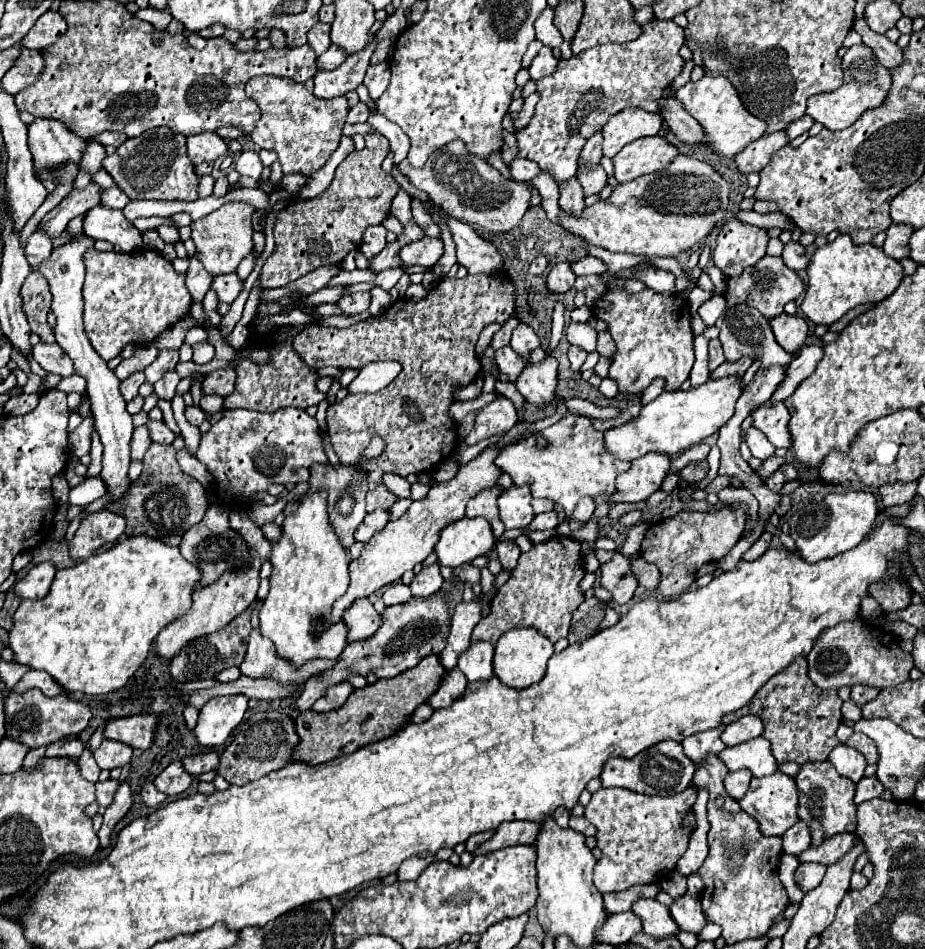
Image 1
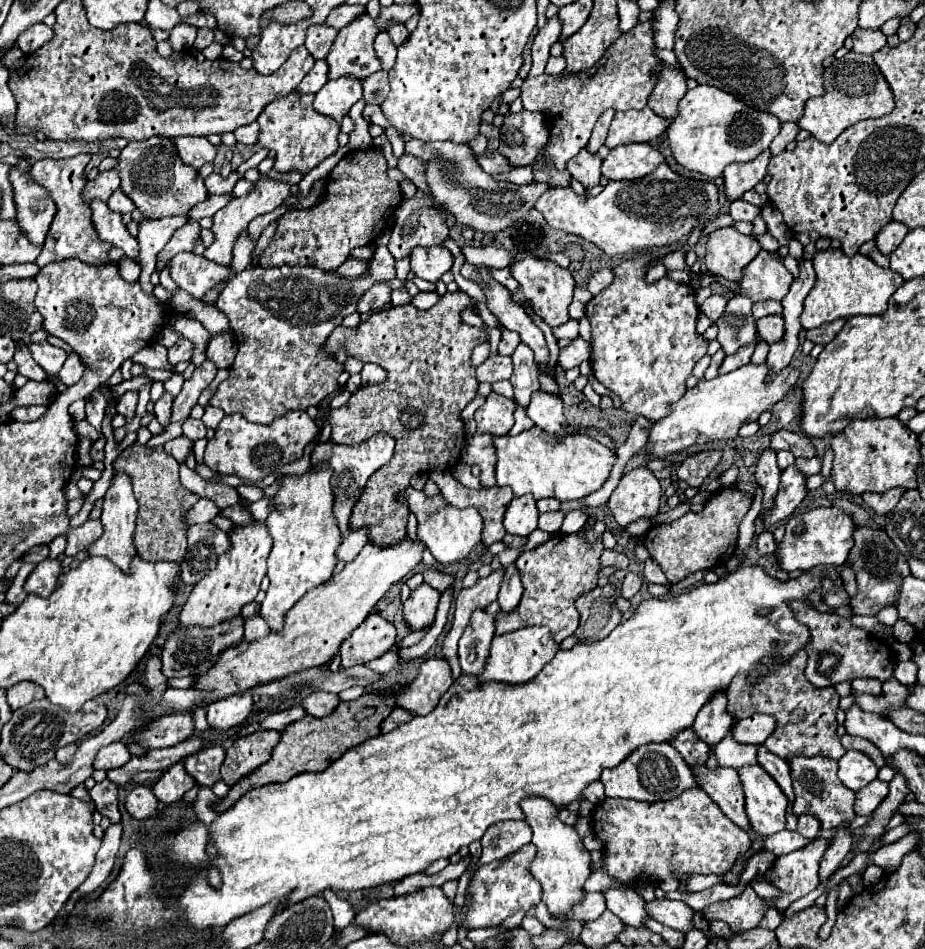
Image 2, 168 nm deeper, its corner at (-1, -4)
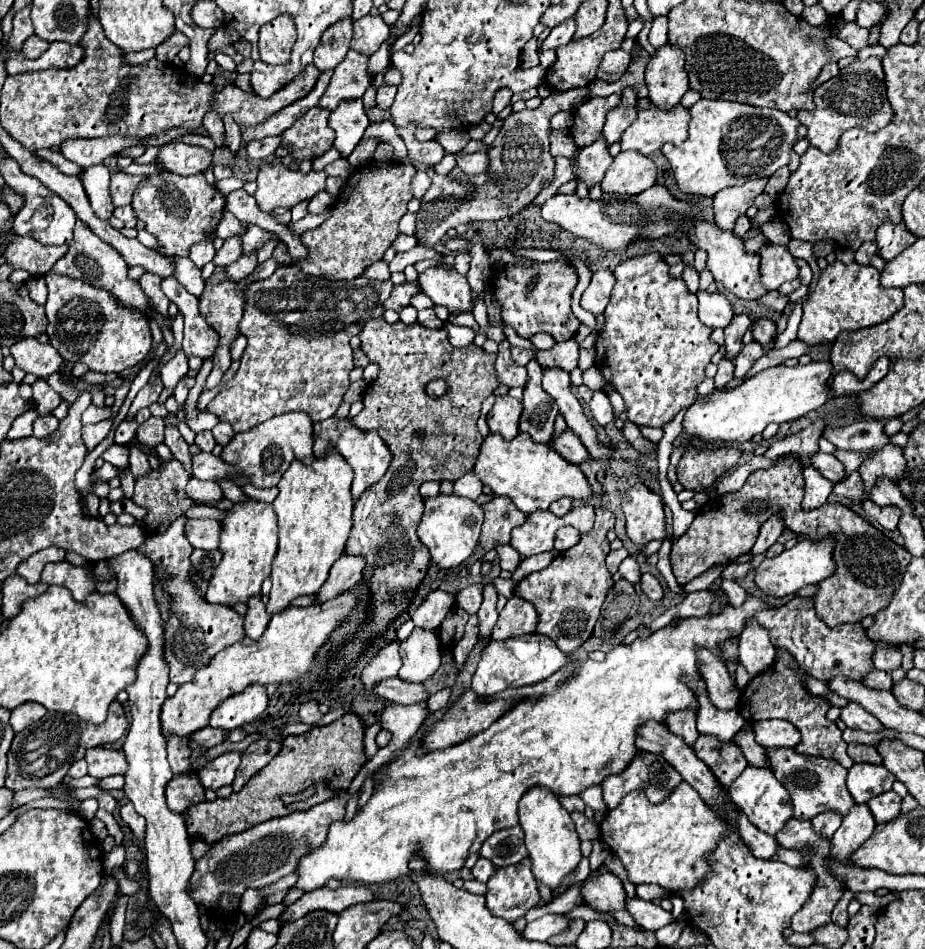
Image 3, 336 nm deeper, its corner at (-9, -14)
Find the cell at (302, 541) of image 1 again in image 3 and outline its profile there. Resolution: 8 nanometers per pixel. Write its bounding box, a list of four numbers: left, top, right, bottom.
[267,450,353,614]

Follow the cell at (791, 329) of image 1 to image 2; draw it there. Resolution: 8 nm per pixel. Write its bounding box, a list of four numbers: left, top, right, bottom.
[757,314,783,344]

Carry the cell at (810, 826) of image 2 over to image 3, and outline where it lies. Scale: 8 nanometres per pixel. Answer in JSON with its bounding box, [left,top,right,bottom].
[811,812,841,838]

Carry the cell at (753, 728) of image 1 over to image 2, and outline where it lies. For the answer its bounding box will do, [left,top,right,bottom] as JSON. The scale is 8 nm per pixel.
[733,714,777,744]

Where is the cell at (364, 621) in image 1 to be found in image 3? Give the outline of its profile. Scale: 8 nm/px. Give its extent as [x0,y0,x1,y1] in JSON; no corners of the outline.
[361,640,401,686]

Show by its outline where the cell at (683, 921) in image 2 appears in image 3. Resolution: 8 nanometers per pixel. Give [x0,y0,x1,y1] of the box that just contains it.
[627,898,675,930]

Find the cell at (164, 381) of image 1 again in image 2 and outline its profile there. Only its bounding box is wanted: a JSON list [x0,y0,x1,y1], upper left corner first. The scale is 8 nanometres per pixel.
[155,392,173,428]

